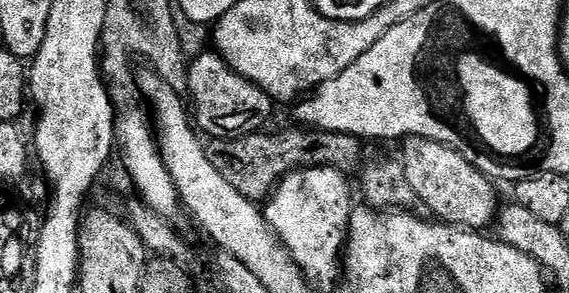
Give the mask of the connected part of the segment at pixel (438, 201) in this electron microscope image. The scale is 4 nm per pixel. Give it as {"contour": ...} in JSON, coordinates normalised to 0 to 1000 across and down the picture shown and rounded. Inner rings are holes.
{"contour":[[[721,468],[705,491],[705,502],[707,529],[703,526],[703,553],[710,590],[717,604],[717,631],[724,631],[724,645],[735,676],[735,693],[740,703],[749,703],[763,730],[757,737],[764,751],[814,782],[854,782],[859,761],[863,771],[870,758],[879,717],[875,652],[868,642],[873,635],[849,584],[835,577],[819,546],[817,529],[801,522],[793,502],[784,502],[779,488],[768,488],[757,474],[729,474]]]}

